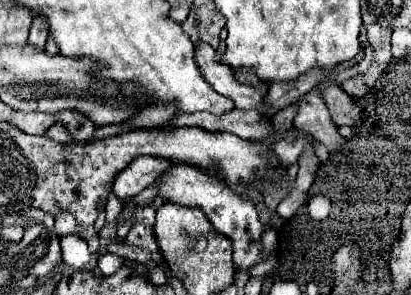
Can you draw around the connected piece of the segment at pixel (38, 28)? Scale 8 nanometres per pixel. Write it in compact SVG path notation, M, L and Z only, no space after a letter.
M34 18L34 22L32 22L32 30L30 30L30 36L28 36L28 44L34 46L34 48L38 48L38 50L44 50L46 38L48 38L48 30L46 30L44 20Z

